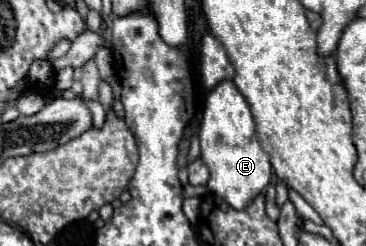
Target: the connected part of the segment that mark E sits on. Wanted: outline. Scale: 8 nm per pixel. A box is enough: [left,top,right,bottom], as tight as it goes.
[201,81,271,211]

